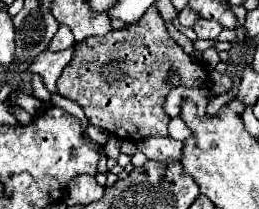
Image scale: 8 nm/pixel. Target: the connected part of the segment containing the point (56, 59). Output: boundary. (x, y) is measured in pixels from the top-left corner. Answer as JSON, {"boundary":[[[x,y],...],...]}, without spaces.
{"boundary":[[[67,48],[67,50],[61,50],[61,52],[43,50],[39,56],[35,56],[29,70],[41,74],[45,86],[49,88],[49,92],[55,92],[57,78],[61,76],[65,64],[71,60],[71,54],[73,54],[73,48]]]}

